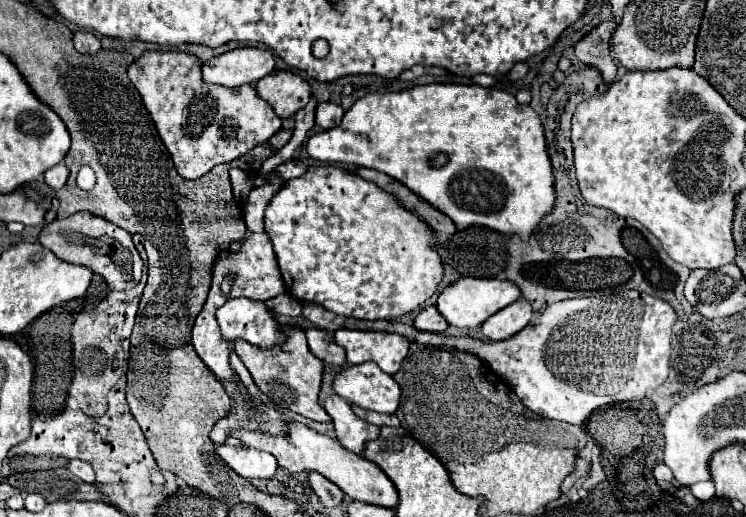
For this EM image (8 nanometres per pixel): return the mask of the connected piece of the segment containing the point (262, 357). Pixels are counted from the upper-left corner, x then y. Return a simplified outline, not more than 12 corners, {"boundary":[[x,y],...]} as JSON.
{"boundary":[[302,327],[268,349],[234,351],[272,407],[330,421],[318,405],[324,363]]}

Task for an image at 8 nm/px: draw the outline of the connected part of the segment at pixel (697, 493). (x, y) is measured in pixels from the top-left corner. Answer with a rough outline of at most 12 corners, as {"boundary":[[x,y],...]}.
{"boundary":[[712,481],[694,483],[692,495],[700,501],[714,497]]}

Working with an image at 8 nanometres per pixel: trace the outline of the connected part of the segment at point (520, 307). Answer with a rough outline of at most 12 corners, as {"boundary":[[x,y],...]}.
{"boundary":[[522,299],[484,321],[490,343],[522,331],[532,319],[532,307]]}

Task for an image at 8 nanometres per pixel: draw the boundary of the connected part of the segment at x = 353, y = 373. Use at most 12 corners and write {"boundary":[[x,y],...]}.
{"boundary":[[374,363],[348,365],[336,395],[376,413],[394,413],[398,383]]}

